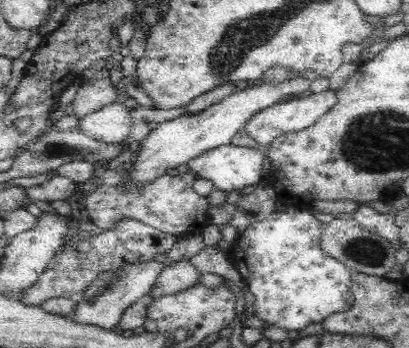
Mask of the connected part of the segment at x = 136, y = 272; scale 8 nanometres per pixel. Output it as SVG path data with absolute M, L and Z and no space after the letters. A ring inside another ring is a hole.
M150 260L150 262L132 262L132 264L124 264L122 268L102 272L96 280L92 280L92 284L86 290L76 297L76 311L72 320L81 324L96 325L110 331L119 323L126 308L149 294L151 286L165 266L166 263Z

